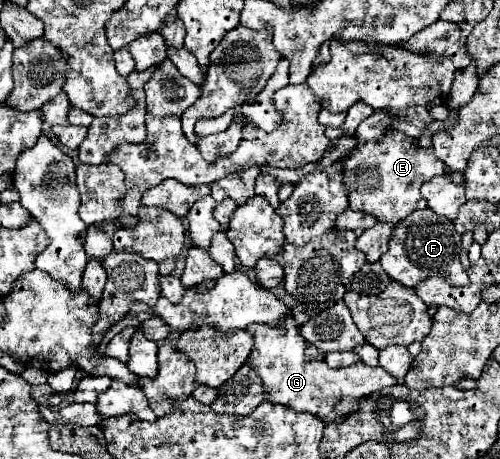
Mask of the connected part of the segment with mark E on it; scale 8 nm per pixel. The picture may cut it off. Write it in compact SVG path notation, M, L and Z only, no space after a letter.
M390 130L386 132L386 136L378 142L366 142L358 148L352 150L352 154L348 156L348 160L344 162L344 184L348 190L348 200L350 200L350 208L352 210L362 210L368 212L372 216L376 216L378 220L394 220L400 222L406 216L410 216L414 210L426 208L426 200L420 194L420 186L428 180L432 180L434 176L442 176L444 174L444 164L442 160L438 160L434 156L432 148L420 148L416 140L406 138L406 134Z

